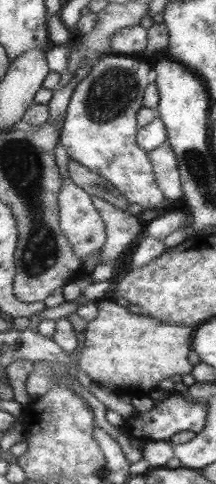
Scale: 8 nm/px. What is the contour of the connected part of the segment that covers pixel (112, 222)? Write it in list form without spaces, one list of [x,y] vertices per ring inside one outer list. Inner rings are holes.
[[[90,195],[90,199],[102,218],[104,229],[106,229],[106,240],[98,250],[98,264],[110,261],[114,263],[116,257],[140,233],[142,223],[137,216],[119,210],[100,197]]]

